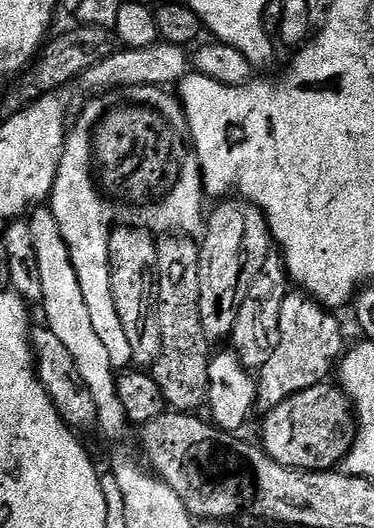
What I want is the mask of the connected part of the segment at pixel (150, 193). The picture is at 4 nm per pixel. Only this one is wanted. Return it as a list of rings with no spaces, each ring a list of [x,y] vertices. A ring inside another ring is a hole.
[[[157,85],[128,86],[89,99],[91,101],[83,107],[78,122],[69,126],[66,150],[62,153],[58,178],[54,181],[54,191],[48,201],[53,206],[52,212],[59,222],[62,237],[70,248],[72,267],[76,267],[80,291],[84,291],[84,303],[91,314],[92,327],[104,342],[108,359],[112,359],[115,370],[122,371],[131,364],[132,358],[130,340],[128,335],[124,335],[124,327],[120,323],[120,315],[116,315],[116,303],[112,299],[110,234],[115,226],[137,227],[154,235],[201,234],[204,229],[202,168],[198,166],[198,157],[194,154],[182,102],[173,92]]]

